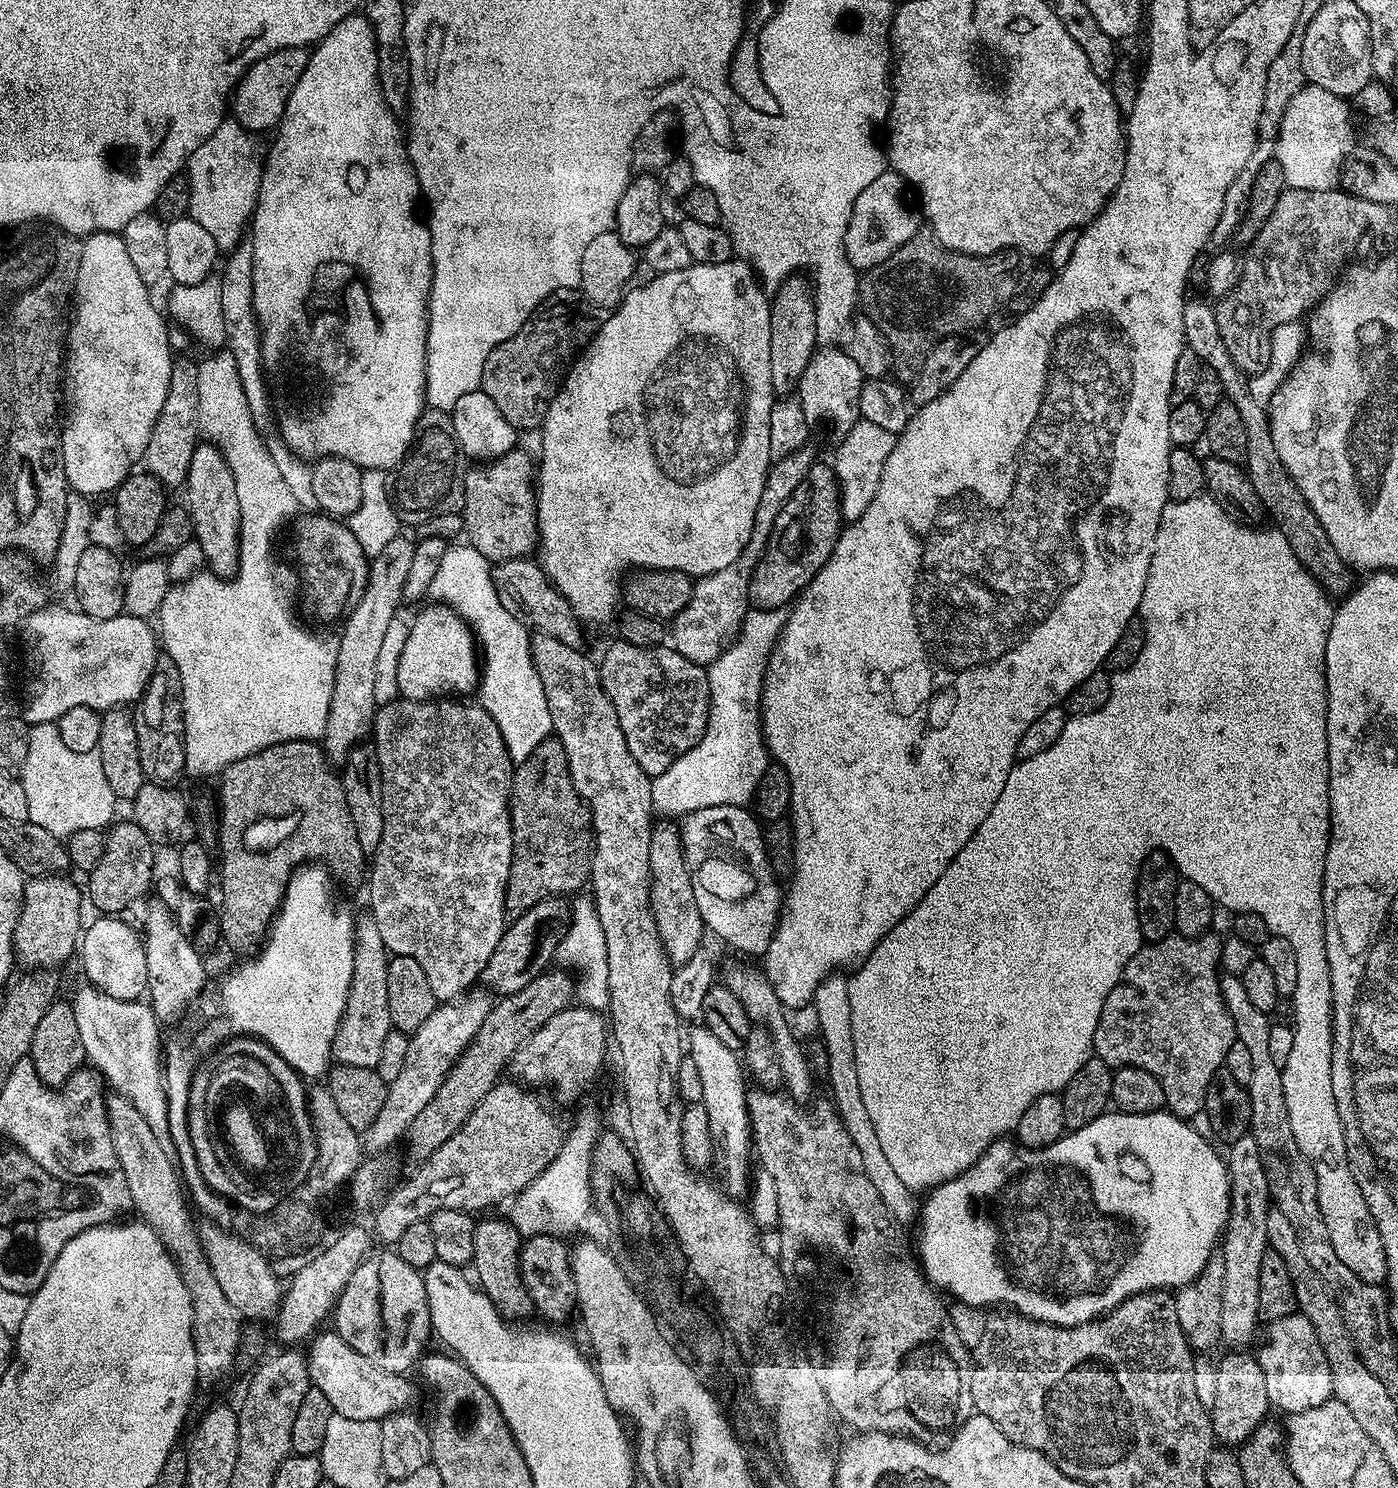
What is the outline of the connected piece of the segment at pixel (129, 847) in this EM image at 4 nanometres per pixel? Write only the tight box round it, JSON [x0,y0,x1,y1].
[86,820,156,914]

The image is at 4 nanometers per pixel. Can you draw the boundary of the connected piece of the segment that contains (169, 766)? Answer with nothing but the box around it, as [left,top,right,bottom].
[134,654,184,785]

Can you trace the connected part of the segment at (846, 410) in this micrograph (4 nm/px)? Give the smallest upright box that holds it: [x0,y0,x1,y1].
[796,346,866,434]

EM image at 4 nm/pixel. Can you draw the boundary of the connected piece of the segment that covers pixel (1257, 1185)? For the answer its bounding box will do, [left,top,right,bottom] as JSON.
[1220,1135,1270,1350]

